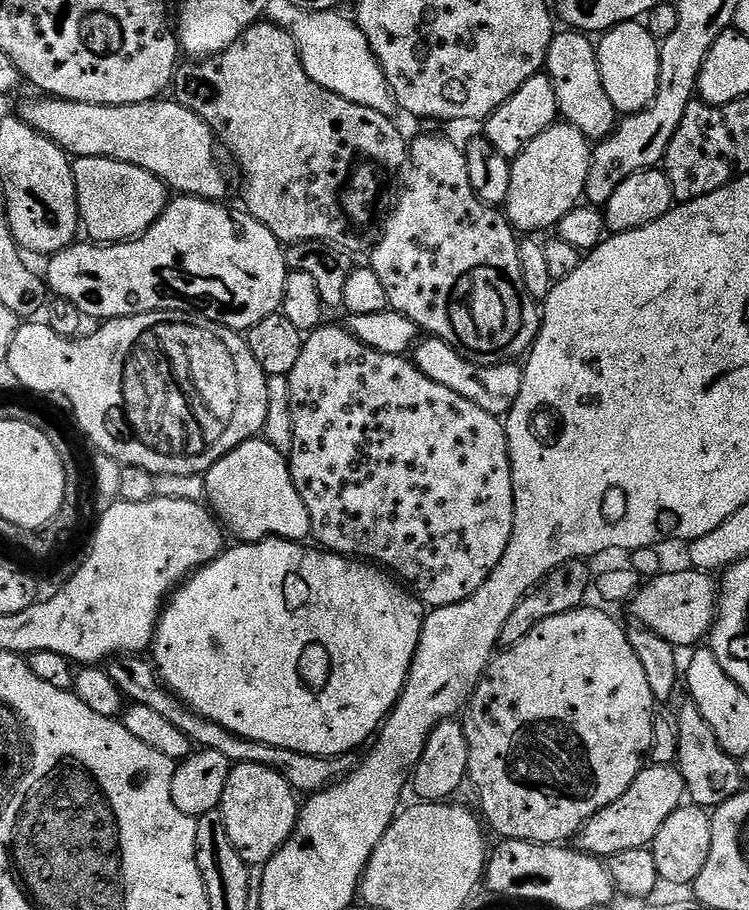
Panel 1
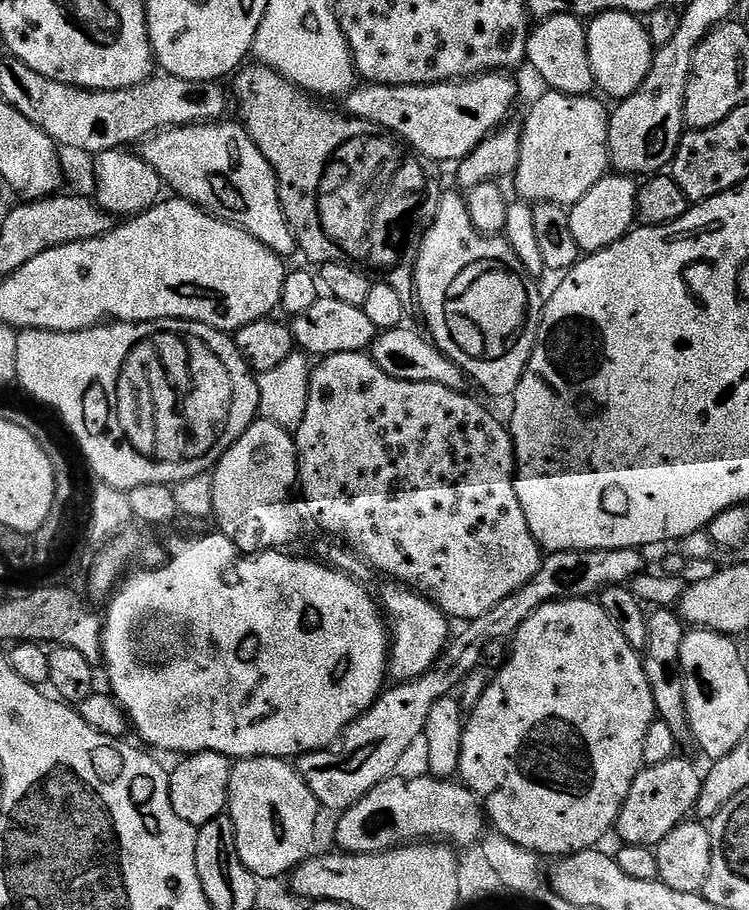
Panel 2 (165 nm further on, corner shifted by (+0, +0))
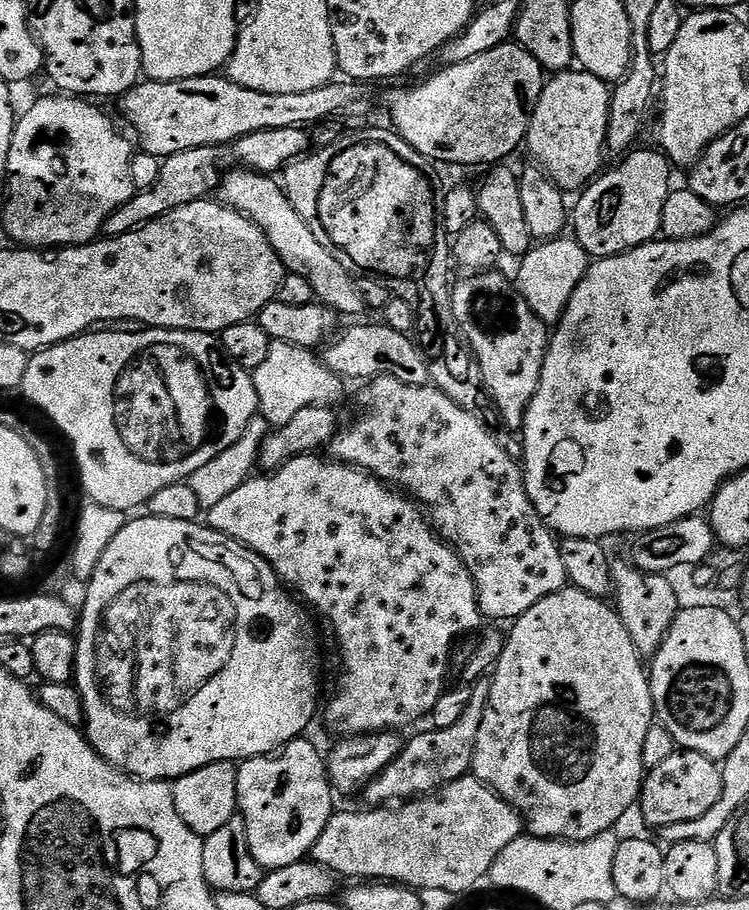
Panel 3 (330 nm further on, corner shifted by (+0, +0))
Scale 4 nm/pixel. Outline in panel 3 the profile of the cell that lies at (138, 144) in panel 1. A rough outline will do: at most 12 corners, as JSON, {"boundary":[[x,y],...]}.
{"boundary":[[225,171],[219,203],[266,234],[288,272],[344,316],[365,311],[353,273],[271,175]]}

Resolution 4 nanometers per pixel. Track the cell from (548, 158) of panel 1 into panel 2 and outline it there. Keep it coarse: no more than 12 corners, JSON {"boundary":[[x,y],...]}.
{"boundary":[[545,91],[522,120],[521,201],[577,204],[609,171],[595,95]]}

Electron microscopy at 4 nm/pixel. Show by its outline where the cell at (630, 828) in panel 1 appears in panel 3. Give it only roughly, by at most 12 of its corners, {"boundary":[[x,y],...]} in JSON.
{"boundary":[[678,750],[647,769],[638,813],[653,830],[702,818],[721,765]]}

